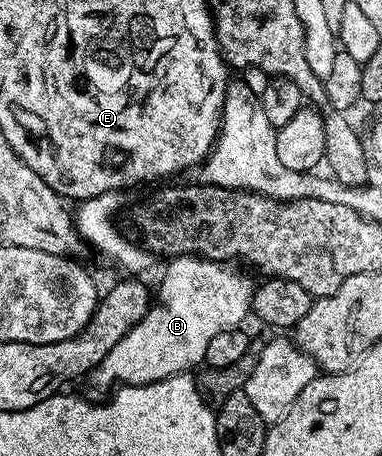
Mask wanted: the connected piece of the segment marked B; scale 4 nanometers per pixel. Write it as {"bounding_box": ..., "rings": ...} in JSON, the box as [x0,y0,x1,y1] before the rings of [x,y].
{"bounding_box":[88,257,255,394],"rings":[[[174,257],[166,265],[169,266],[161,277],[161,286],[155,289],[155,300],[143,315],[143,319],[107,353],[96,369],[89,374],[88,384],[93,384],[99,392],[108,394],[122,385],[150,385],[168,377],[188,374],[204,362],[207,346],[211,344],[211,339],[215,339],[215,335],[220,335],[222,331],[240,329],[246,324],[245,316],[247,318],[250,316],[253,307],[255,281],[252,281],[247,274],[240,273],[240,271],[245,271],[238,268],[236,264],[208,261],[206,257]]]}

